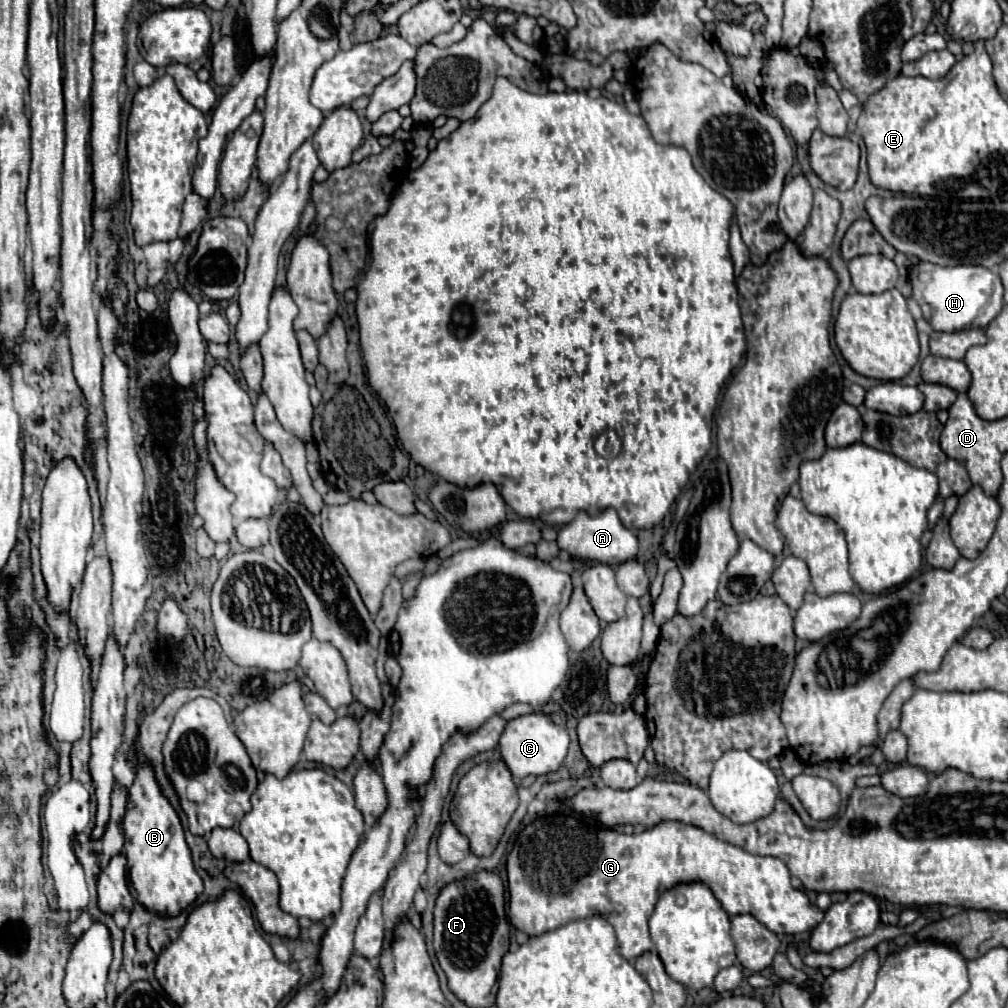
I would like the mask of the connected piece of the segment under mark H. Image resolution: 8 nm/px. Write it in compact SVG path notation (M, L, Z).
M930 263L918 265L918 281L912 281L912 297L918 301L924 319L934 331L960 331L986 327L1004 305L1004 287L998 275L980 265L938 267Z

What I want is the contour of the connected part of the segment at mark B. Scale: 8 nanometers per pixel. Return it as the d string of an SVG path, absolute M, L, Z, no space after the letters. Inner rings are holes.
M140 767L132 787L128 789L122 831L126 837L122 851L128 857L130 883L138 893L136 901L160 917L178 917L182 913L180 903L194 903L204 891L204 883L194 871L180 819L168 799L162 797L150 767Z

